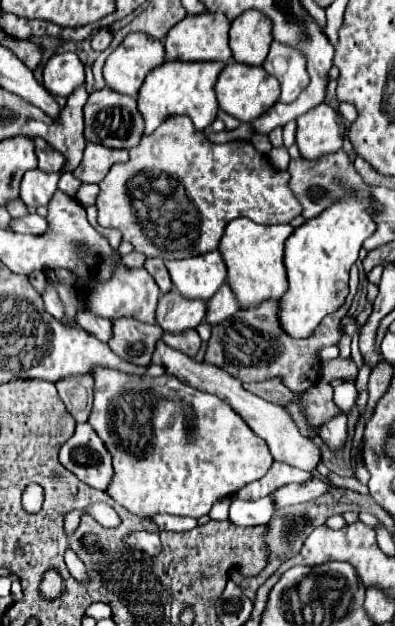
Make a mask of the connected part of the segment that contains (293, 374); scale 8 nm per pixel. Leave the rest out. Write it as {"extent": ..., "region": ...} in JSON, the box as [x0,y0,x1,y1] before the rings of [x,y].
{"extent":[205,300,347,392],"region":[[[269,300],[255,308],[237,310],[231,318],[213,326],[205,362],[223,368],[229,374],[235,374],[241,382],[261,382],[273,376],[281,376],[289,388],[293,388],[295,392],[303,392],[319,378],[319,350],[329,344],[339,344],[339,340],[343,338],[341,320],[345,318],[345,314],[347,310],[339,308],[337,312],[325,316],[325,320],[321,320],[309,338],[291,338],[281,328],[279,304],[275,300]]]}

